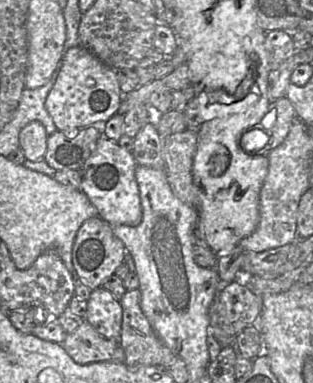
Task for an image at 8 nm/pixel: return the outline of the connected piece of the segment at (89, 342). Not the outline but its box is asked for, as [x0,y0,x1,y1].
[61,320,125,364]

